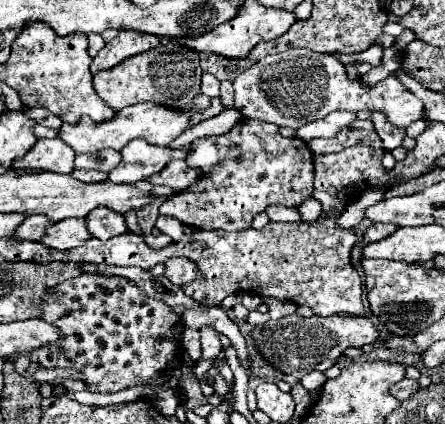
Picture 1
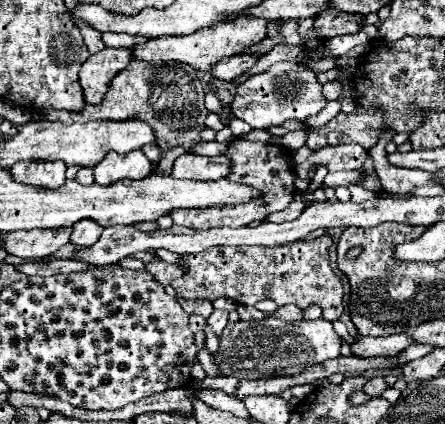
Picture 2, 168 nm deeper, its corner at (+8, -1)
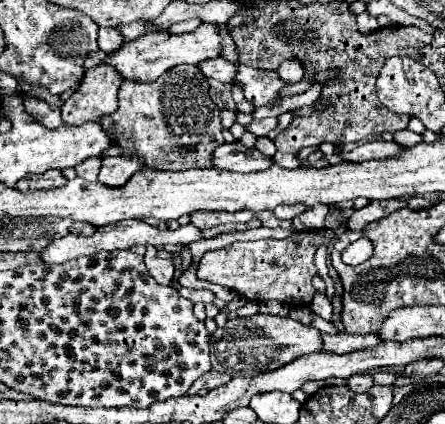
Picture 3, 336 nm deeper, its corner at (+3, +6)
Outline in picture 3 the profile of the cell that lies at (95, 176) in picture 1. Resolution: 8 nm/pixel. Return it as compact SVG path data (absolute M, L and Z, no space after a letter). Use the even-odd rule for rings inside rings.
M91 157L91 159L85 159L85 163L81 161L75 171L79 177L83 177L85 181L97 181L97 175L99 175L99 169L101 169L101 157Z

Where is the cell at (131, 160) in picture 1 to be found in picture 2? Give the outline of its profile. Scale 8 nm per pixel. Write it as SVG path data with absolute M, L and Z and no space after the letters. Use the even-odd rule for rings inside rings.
M132 150L128 154L108 152L108 156L104 156L104 160L96 164L94 180L96 184L108 186L122 178L140 180L142 176L148 176L150 172L152 172L152 162L146 158L142 150Z

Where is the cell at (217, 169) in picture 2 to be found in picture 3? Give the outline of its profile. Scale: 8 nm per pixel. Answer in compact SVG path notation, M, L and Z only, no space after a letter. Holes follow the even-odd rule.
M225 143L217 147L217 153L213 157L213 165L217 169L237 171L237 173L263 171L263 169L269 169L273 163L275 163L273 157L259 153L255 147L247 149L241 143Z

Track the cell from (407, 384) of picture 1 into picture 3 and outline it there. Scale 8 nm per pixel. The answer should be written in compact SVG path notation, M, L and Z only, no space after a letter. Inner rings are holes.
M363 373L363 375L353 375L345 381L345 385L353 391L353 393L365 393L373 387L373 377L369 373Z

